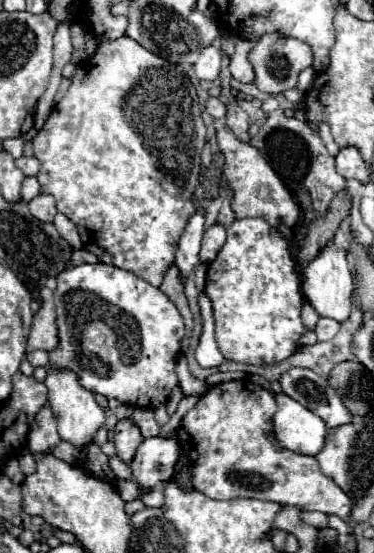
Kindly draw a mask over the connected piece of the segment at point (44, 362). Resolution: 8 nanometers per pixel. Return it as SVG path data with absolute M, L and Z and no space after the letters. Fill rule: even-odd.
M36 349L36 351L30 351L28 355L26 355L26 359L30 361L30 365L32 367L48 367L48 353L46 351L42 351L42 349Z

